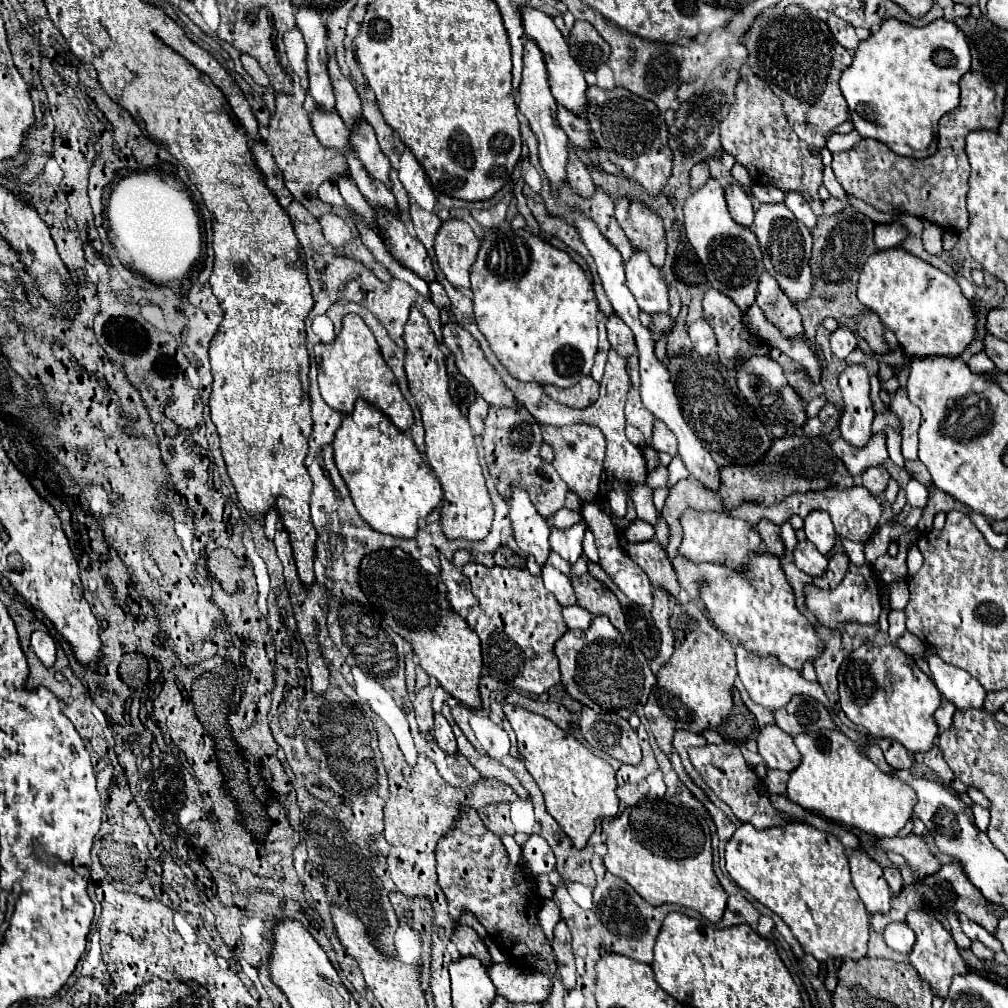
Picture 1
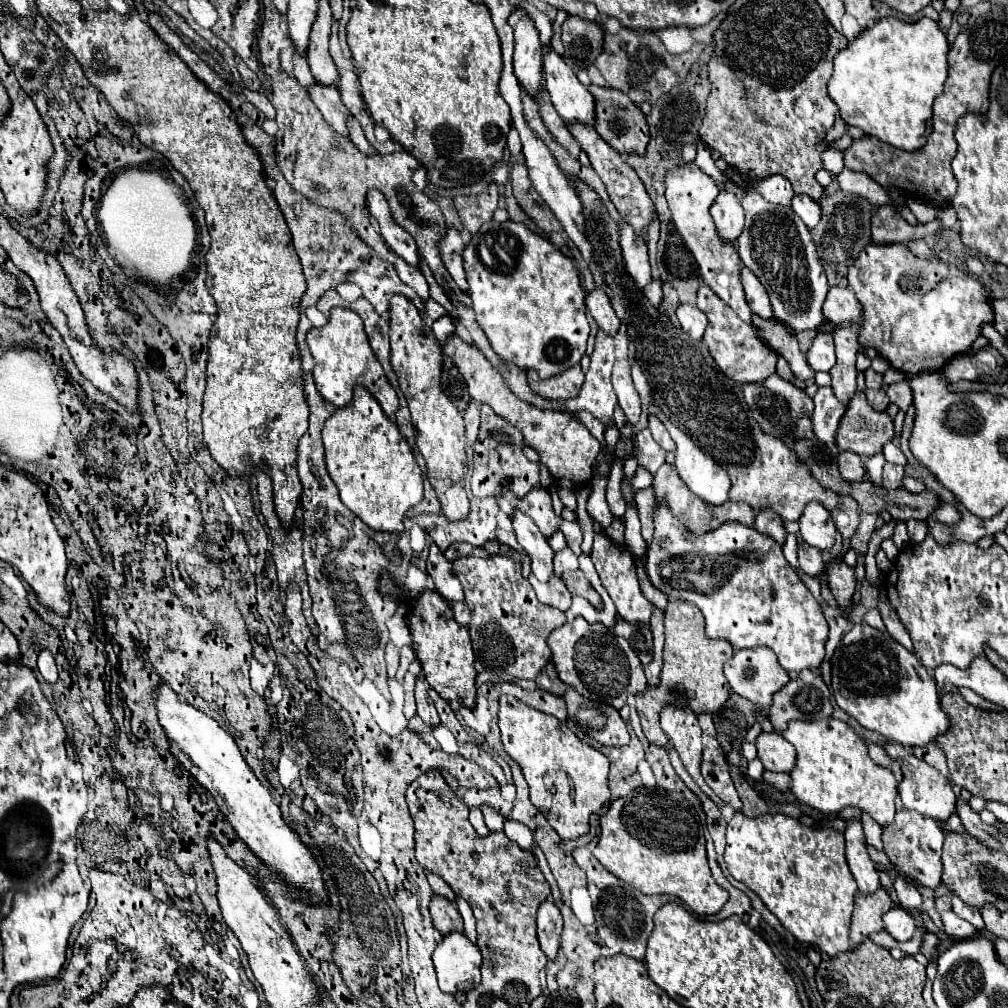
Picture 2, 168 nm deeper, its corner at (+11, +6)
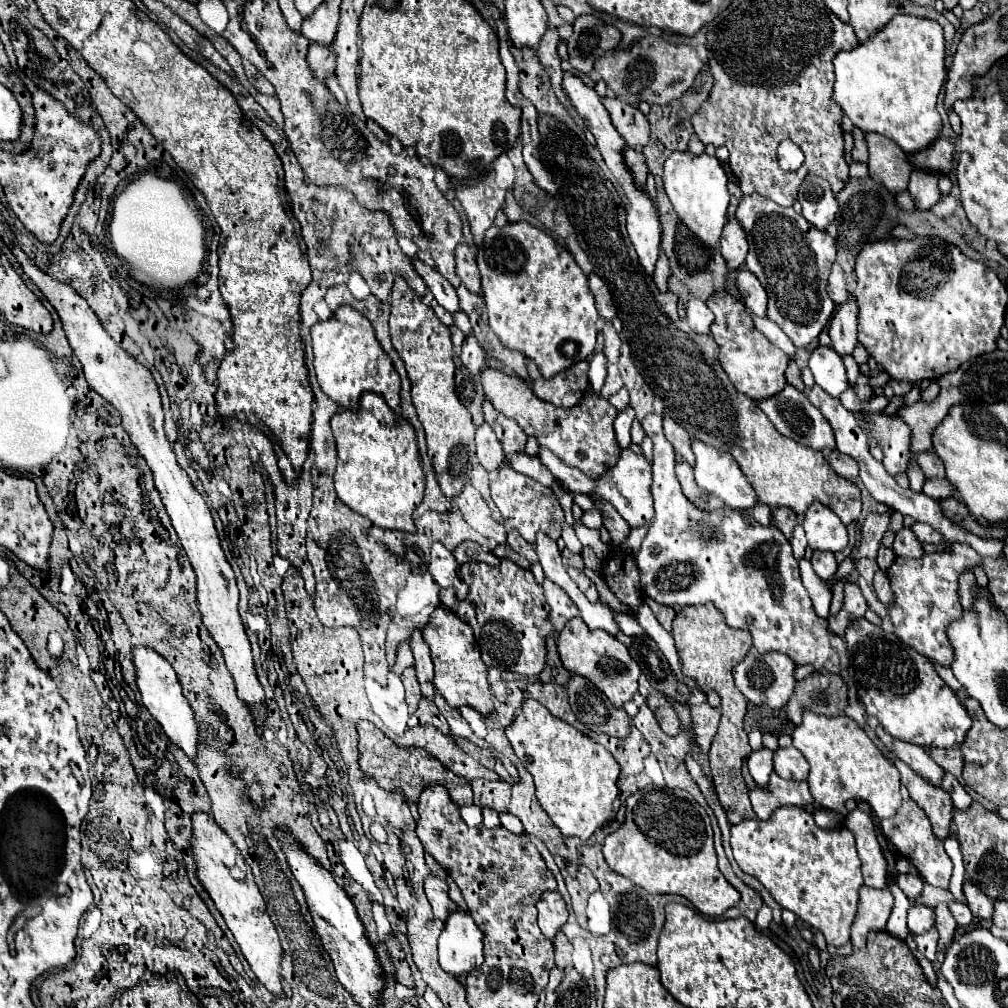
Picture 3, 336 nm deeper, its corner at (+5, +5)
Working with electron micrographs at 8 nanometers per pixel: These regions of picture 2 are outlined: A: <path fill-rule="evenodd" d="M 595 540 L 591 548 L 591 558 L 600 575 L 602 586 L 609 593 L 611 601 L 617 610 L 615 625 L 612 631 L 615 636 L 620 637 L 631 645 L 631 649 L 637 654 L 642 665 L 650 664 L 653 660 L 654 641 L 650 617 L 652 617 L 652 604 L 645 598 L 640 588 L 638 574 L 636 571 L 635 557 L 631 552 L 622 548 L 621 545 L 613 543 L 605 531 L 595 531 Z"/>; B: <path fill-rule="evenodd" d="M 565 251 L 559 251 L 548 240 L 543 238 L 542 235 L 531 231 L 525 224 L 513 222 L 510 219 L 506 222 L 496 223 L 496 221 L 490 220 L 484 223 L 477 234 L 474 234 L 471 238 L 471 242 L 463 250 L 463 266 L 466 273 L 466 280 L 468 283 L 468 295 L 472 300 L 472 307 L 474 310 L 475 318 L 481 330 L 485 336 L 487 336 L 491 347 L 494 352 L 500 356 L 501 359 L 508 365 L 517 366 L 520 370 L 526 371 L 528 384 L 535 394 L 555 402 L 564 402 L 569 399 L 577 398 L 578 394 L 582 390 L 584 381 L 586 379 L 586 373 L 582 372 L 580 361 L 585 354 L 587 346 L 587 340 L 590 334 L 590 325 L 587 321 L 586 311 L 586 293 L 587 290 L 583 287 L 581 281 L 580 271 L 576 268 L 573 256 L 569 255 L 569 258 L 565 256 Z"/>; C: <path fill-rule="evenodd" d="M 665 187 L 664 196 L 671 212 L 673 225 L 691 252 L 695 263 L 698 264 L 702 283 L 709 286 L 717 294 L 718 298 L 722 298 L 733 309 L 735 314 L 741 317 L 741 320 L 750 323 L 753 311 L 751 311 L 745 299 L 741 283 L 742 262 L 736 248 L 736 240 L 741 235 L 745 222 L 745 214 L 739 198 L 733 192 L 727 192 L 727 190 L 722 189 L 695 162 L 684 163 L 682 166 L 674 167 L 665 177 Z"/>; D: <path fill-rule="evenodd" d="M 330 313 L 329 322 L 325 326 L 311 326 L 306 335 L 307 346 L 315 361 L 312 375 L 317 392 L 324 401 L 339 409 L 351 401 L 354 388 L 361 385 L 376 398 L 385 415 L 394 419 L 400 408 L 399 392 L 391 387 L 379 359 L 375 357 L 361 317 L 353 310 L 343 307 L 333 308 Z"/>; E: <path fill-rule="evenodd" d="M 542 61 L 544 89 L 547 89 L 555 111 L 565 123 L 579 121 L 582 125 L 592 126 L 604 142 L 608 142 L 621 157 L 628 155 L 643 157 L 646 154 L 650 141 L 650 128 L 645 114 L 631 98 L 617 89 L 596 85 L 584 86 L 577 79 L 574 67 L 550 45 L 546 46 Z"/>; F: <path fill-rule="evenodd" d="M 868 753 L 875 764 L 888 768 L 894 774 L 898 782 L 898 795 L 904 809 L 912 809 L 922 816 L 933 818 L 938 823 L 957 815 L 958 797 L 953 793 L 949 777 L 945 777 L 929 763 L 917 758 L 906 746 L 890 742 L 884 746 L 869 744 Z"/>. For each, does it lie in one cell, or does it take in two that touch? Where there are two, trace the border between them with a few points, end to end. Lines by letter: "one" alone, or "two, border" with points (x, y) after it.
A: two, border (617, 613), (626, 621), (649, 625)
B: two, border (579, 365), (573, 365), (546, 378), (541, 378), (532, 369), (526, 371)
C: two, border (721, 188), (710, 205), (709, 213), (717, 234), (723, 240), (730, 240), (735, 243)
D: one
E: two, border (587, 87), (586, 89), (594, 102), (592, 125)
F: two, border (884, 746), (884, 750), (900, 767), (900, 783)

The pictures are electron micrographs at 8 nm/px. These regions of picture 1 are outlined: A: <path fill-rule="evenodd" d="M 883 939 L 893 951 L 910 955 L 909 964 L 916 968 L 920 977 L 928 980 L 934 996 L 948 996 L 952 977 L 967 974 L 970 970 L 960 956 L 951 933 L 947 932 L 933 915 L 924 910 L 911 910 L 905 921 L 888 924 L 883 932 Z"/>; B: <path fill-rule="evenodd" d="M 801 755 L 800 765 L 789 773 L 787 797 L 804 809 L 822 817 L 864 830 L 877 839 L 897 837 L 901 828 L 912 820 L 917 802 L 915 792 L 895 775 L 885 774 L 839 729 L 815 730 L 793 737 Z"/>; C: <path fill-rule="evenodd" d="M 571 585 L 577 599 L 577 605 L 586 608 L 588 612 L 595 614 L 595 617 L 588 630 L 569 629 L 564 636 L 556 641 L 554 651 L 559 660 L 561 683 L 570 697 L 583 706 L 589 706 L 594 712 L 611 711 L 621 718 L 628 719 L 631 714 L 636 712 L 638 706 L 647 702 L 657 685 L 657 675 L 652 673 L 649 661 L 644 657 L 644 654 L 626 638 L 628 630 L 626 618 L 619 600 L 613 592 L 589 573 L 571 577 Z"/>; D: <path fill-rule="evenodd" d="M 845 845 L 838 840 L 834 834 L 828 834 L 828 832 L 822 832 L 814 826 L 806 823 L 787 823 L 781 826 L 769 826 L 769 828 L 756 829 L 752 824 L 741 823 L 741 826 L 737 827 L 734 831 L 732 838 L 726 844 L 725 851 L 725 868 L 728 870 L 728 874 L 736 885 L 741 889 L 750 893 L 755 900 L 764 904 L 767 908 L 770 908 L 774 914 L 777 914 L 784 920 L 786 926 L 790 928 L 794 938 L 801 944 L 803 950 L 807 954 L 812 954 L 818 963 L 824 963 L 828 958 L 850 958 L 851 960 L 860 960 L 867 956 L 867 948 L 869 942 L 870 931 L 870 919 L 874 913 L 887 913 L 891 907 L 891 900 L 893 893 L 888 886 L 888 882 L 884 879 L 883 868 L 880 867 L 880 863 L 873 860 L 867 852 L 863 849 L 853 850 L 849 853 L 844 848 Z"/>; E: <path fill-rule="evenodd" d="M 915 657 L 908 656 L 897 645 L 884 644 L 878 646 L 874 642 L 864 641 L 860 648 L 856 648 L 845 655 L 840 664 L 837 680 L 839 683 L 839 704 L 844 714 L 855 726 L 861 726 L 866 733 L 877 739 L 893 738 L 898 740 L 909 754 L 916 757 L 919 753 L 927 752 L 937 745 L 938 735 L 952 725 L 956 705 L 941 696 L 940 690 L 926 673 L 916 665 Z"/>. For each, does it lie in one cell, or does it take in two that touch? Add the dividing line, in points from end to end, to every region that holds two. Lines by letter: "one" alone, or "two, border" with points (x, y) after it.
A: two, border (905, 920), (905, 923), (915, 935), (915, 941), (909, 953)
B: one
C: two, border (595, 615), (604, 615), (625, 636)
D: two, border (848, 853), (851, 882), (870, 915)
E: two, border (943, 697), (933, 714), (937, 728), (940, 731)

